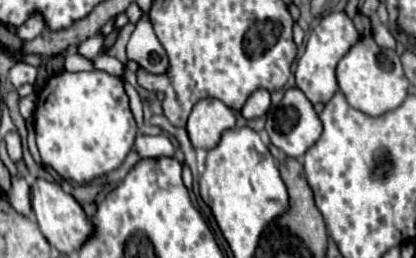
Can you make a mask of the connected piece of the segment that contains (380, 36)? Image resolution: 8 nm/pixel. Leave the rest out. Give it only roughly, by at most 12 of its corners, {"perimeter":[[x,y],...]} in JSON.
{"perimeter":[[379,20],[373,22],[373,38],[381,48],[397,46],[389,28]]}

